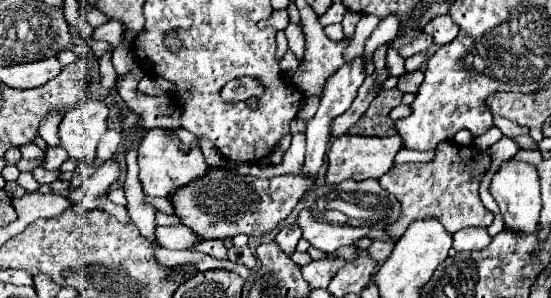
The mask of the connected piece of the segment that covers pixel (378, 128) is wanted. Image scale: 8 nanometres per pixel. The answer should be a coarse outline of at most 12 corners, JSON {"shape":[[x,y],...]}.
{"shape":[[383,90],[349,128],[353,136],[393,136],[389,112],[403,92]]}

